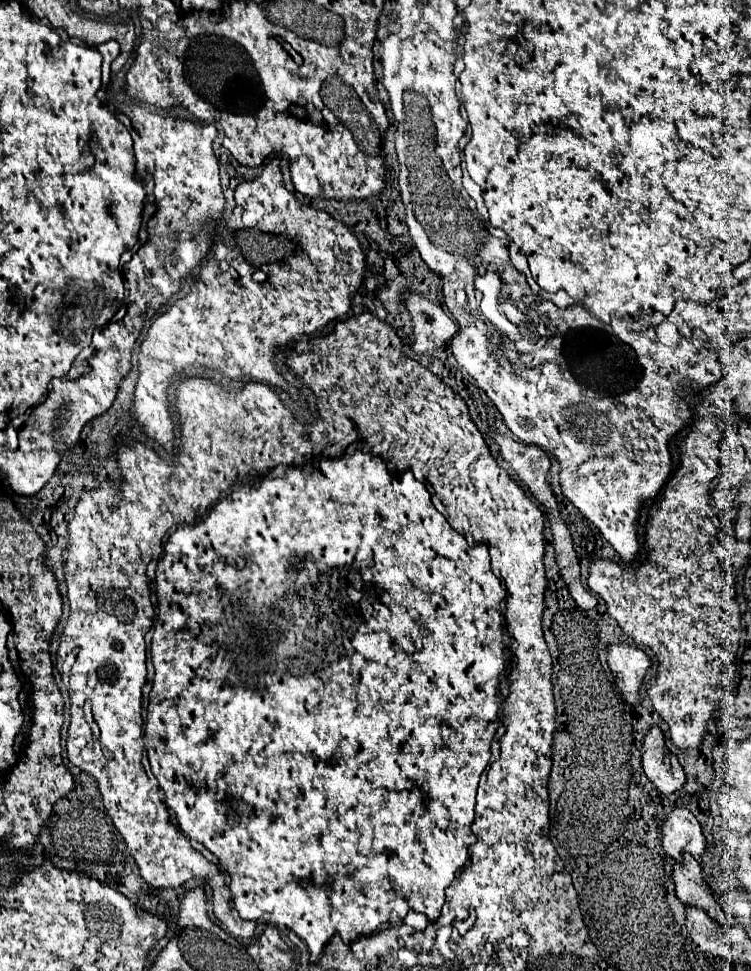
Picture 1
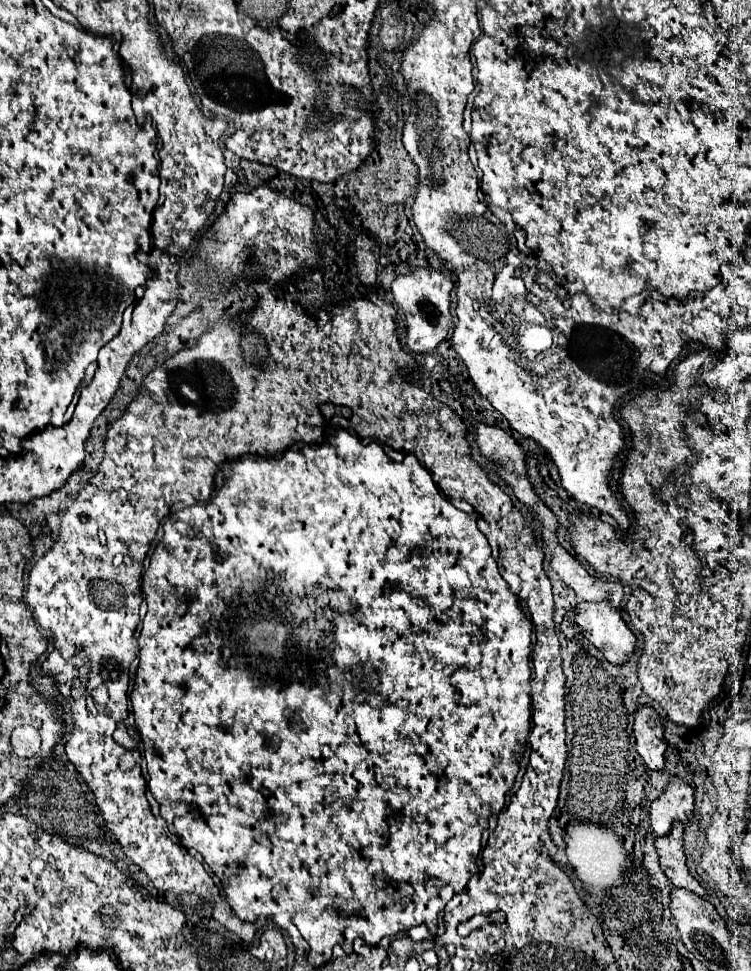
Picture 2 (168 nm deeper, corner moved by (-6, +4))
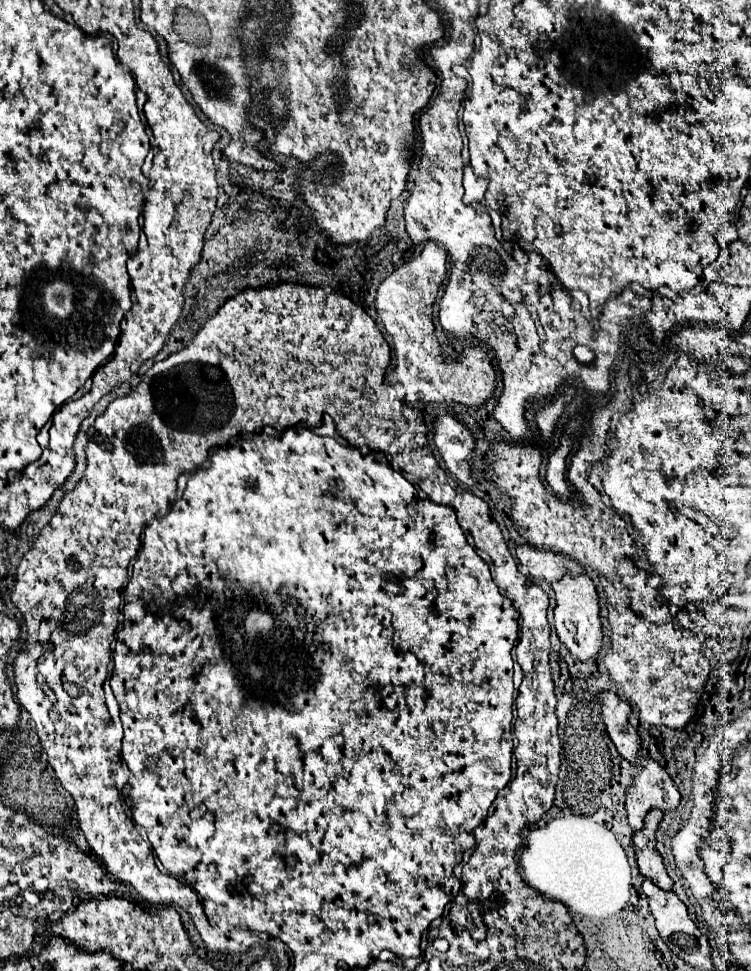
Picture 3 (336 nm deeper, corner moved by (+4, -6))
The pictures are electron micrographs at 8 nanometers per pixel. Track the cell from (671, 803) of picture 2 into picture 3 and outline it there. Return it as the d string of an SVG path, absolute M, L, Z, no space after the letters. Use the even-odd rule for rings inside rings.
M648 760L640 774L634 778L634 784L628 788L628 796L626 796L626 810L628 810L628 824L638 832L640 828L644 828L644 816L652 810L652 808L660 808L662 812L672 812L676 810L680 804L680 792L674 786L672 778L668 776L668 772L654 760Z

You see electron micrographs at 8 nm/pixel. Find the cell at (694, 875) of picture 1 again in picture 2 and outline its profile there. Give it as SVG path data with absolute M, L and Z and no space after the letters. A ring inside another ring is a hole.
M674 820L674 822L672 822L672 828L670 828L670 834L654 840L660 868L664 870L666 878L668 878L674 886L686 888L686 890L690 890L690 892L694 892L694 894L698 894L698 896L704 896L706 890L704 890L704 888L696 882L696 878L688 872L682 836L684 836L684 824L678 822L678 820Z

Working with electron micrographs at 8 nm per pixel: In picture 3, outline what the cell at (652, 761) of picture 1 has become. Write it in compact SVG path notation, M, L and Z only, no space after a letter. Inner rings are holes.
M602 692L598 698L602 702L602 720L608 728L612 742L616 744L616 750L630 764L636 764L640 746L642 746L642 738L638 730L628 722L628 716L632 712L630 704L620 700L612 692Z

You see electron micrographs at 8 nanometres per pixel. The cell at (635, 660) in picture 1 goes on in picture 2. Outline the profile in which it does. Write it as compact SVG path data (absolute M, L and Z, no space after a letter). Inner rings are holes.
M578 602L576 624L612 664L626 662L634 652L636 636L610 602Z

